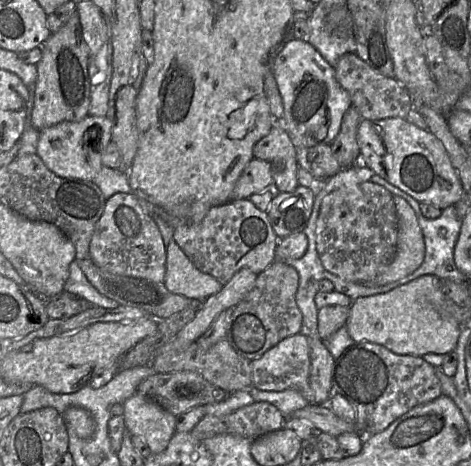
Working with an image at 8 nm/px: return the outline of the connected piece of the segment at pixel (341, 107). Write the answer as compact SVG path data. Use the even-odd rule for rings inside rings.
M295 39L277 54L271 72L283 101L282 123L295 148L330 144L340 131L345 112L352 106L350 95L336 80L334 68L308 41Z

